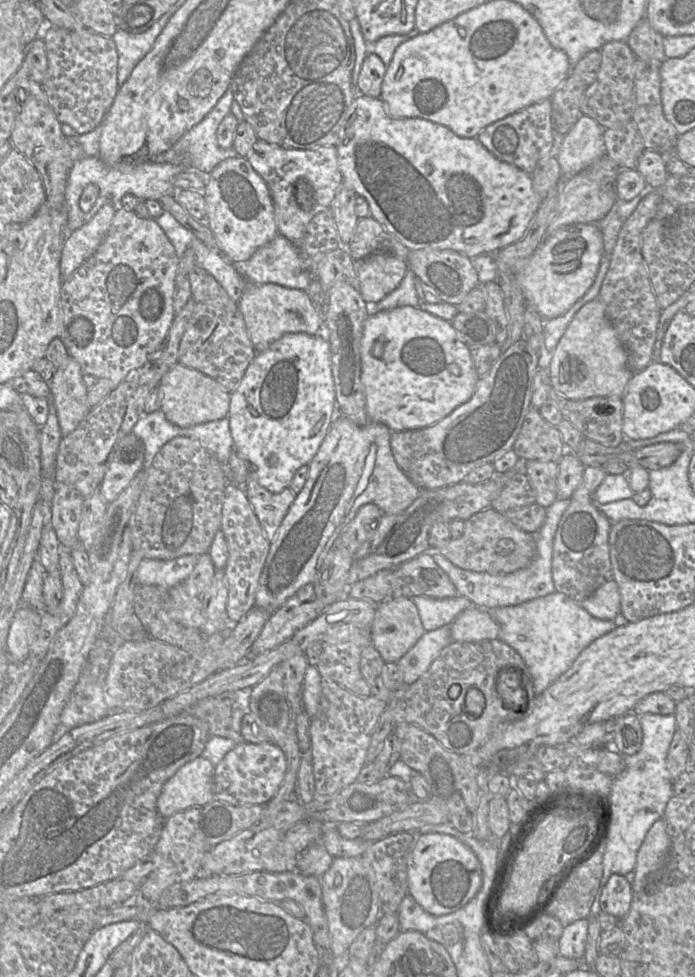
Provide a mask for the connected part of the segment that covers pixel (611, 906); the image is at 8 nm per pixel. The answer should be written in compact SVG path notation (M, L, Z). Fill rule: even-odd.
M624 875L610 876L600 897L601 911L622 920L628 914L632 903L633 891Z

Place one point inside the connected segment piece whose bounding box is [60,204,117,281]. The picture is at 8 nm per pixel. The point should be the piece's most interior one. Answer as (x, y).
(82, 243)

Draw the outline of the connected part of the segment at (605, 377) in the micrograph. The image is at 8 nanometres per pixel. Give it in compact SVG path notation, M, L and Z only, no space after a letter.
M599 297L579 309L555 350L548 357L552 388L570 400L623 397L634 375L628 364L627 352L609 321Z

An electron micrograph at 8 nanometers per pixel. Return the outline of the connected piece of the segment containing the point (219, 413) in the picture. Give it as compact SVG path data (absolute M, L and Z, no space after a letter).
M177 363L163 376L158 390L160 410L169 422L178 427L187 428L228 417L231 393L211 377L193 368Z

